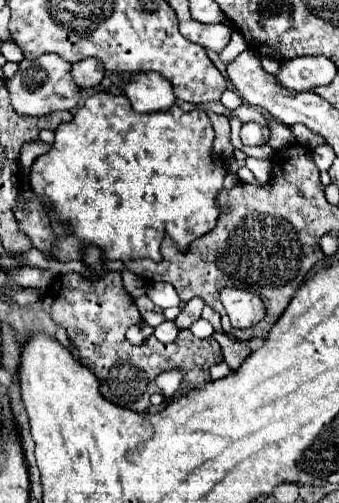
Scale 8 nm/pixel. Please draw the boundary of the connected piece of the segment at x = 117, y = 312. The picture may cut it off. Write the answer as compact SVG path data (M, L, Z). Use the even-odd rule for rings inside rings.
M106 272L100 280L88 280L82 274L60 275L54 279L47 295L54 298L50 318L56 326L66 328L68 338L78 348L80 362L98 378L102 396L124 408L148 414L158 412L162 404L150 404L150 394L160 392L154 382L158 374L178 366L184 370L184 382L194 382L194 388L200 388L210 382L210 366L222 362L220 344L212 336L200 340L192 336L190 330L180 330L178 342L172 344L162 344L154 336L140 346L130 344L126 340L126 330L132 324L138 324L140 314L130 304L130 294L122 286L120 272Z

